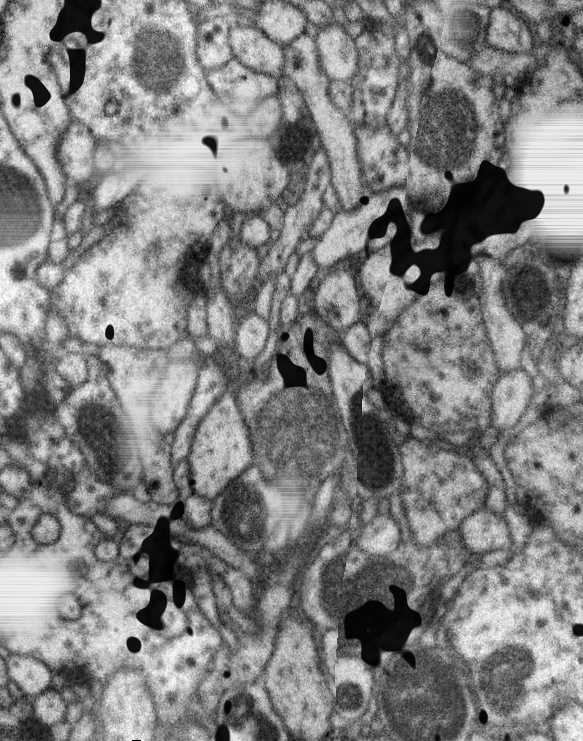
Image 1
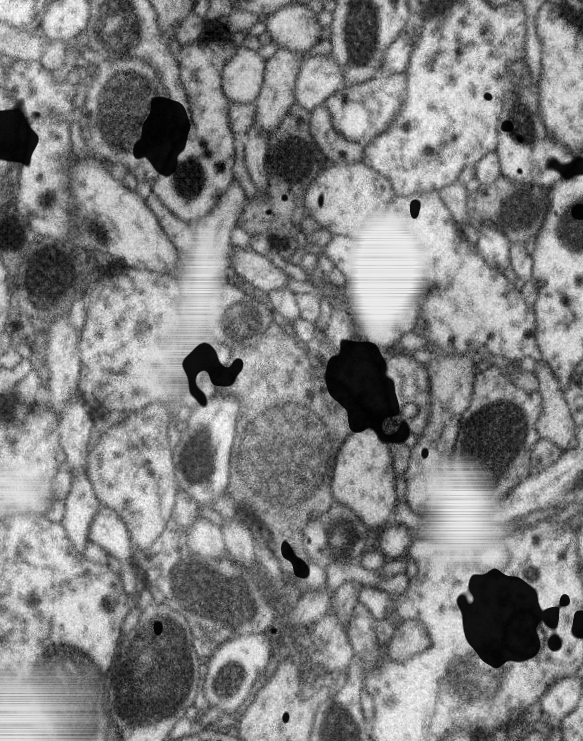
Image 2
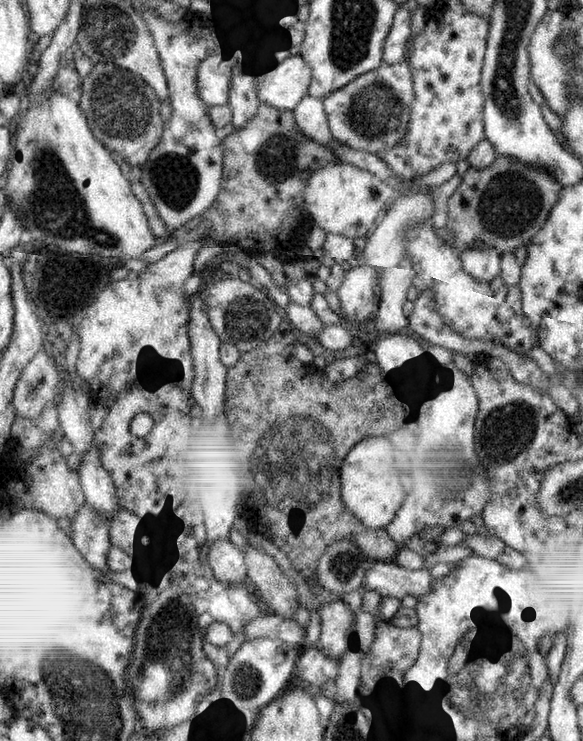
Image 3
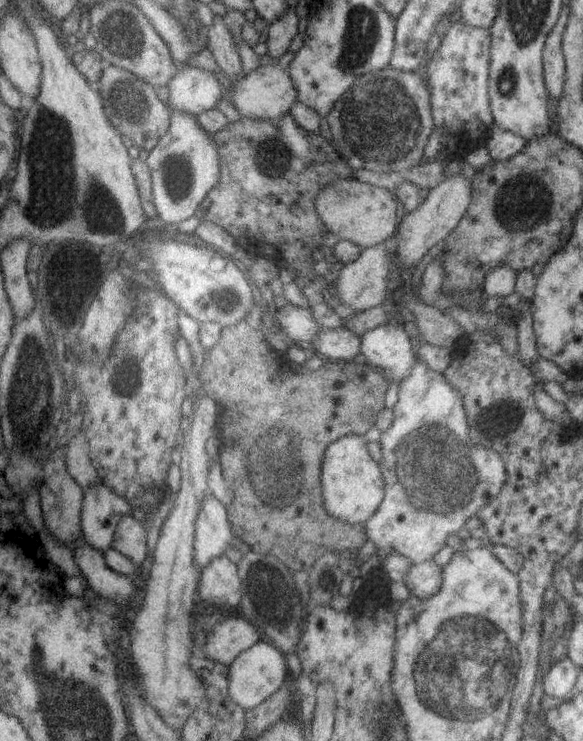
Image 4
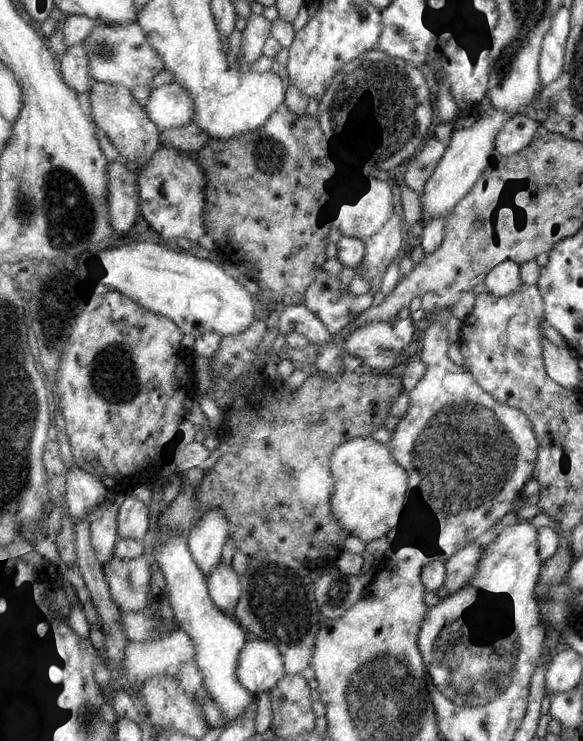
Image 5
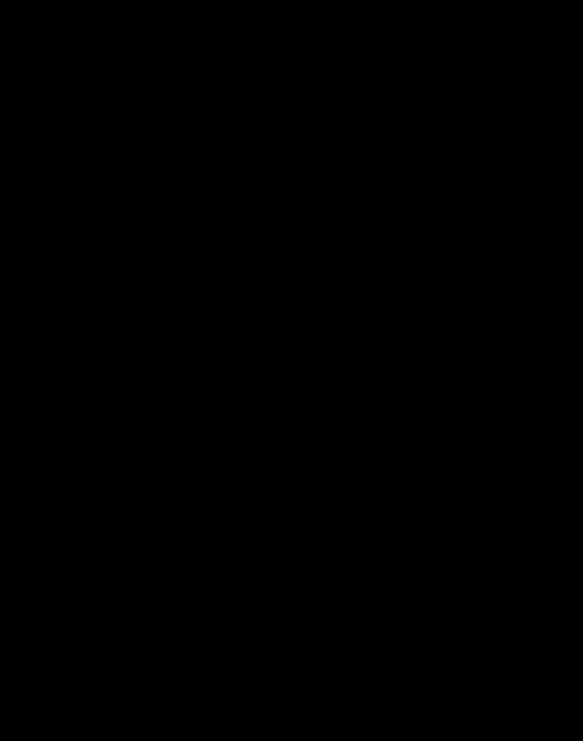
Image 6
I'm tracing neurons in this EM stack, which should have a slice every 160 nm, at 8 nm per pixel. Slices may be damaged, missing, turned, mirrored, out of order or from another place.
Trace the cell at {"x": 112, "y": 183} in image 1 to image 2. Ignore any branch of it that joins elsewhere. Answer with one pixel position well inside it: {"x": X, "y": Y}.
{"x": 494, "y": 249}

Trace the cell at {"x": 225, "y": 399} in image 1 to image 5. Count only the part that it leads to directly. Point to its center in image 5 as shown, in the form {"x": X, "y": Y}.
{"x": 372, "y": 489}

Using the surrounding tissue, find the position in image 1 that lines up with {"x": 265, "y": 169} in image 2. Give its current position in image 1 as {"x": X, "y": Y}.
{"x": 320, "y": 151}

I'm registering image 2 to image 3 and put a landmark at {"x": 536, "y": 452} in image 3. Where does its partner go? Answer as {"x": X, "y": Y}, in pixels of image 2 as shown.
{"x": 526, "y": 451}

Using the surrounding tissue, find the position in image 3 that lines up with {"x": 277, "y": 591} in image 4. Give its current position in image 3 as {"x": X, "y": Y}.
{"x": 287, "y": 587}

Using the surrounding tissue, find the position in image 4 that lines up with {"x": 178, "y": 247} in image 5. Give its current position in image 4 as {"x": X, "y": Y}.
{"x": 182, "y": 226}

